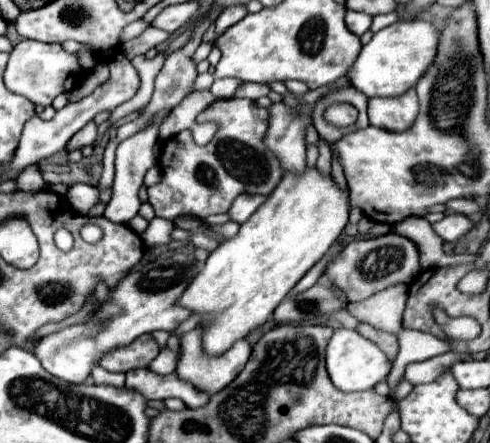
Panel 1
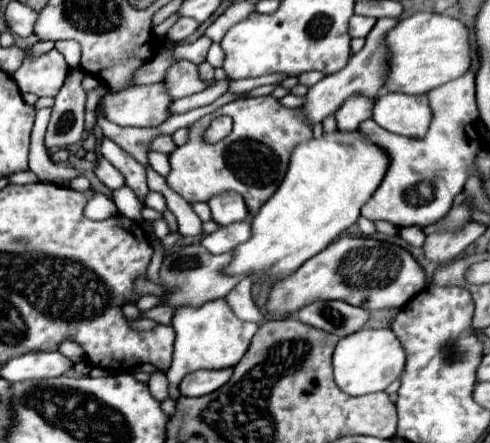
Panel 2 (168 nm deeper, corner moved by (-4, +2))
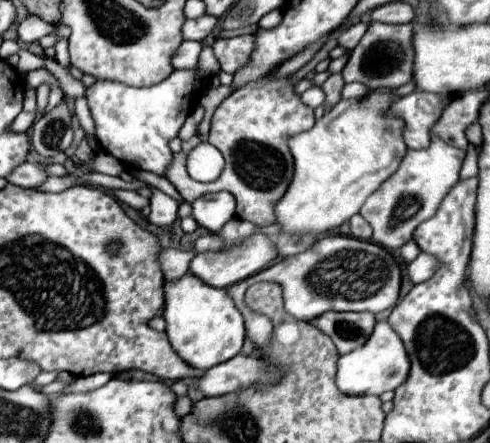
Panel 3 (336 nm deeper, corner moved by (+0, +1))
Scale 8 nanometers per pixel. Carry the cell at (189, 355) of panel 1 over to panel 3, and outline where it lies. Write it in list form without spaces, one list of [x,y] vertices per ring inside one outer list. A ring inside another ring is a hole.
[[[185,274],[177,282],[165,282],[165,312],[167,336],[173,350],[195,370],[207,370],[237,356],[245,340],[243,316],[225,288],[205,286],[193,274]]]

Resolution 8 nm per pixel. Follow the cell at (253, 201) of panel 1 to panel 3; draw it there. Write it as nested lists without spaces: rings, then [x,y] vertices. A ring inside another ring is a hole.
[[[215,192],[197,198],[193,204],[193,218],[209,232],[219,232],[225,222],[235,218],[235,198],[229,192]]]

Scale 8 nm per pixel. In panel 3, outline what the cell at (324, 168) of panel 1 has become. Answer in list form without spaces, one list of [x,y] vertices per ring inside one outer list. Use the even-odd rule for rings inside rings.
[[[339,73],[331,75],[322,85],[322,89],[326,94],[324,102],[326,112],[332,109],[341,100],[341,90],[343,86],[344,81]]]

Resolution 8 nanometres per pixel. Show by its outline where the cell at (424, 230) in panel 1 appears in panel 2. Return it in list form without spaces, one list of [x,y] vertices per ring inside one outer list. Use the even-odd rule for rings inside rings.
[[[405,227],[405,229],[401,229],[401,237],[411,247],[423,247],[423,243],[425,243],[425,233],[419,227]]]

